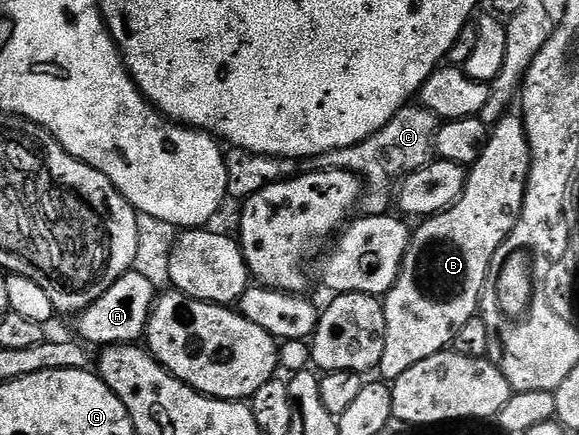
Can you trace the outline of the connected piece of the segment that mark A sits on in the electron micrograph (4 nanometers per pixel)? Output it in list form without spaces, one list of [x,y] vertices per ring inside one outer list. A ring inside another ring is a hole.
[[[128,271],[115,280],[113,287],[105,291],[94,303],[85,307],[74,318],[78,340],[88,346],[129,345],[144,340],[151,311],[155,308],[157,288],[143,273]]]

